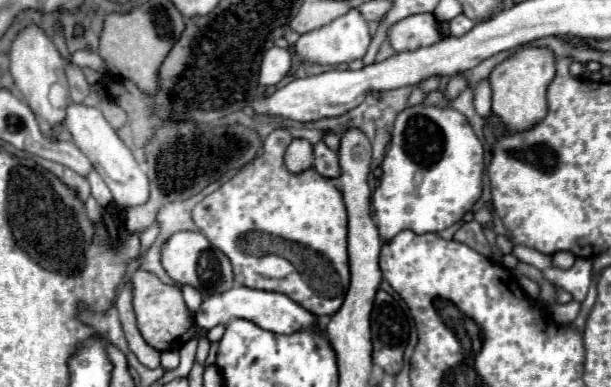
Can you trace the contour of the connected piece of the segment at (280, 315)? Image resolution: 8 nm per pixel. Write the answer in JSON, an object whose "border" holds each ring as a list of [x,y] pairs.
{"border":[[[234,286],[228,292],[208,296],[196,312],[196,324],[204,330],[210,330],[218,324],[228,324],[232,318],[250,320],[250,322],[258,324],[260,328],[276,332],[276,334],[294,334],[298,330],[306,330],[316,324],[316,316],[312,316],[300,304],[292,302],[288,296],[278,294],[278,292],[254,290],[254,288],[246,288],[246,286]]]}

